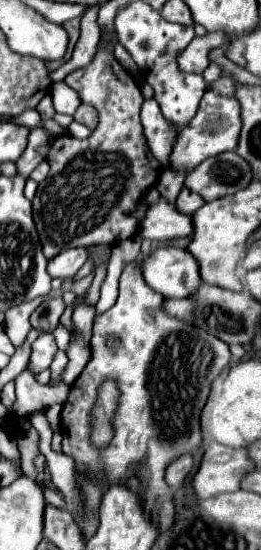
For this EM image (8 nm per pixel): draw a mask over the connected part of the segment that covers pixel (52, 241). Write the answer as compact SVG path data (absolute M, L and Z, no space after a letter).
M112 45L108 49L98 47L94 61L88 67L72 71L64 79L64 83L78 93L82 103L92 103L98 109L99 122L92 135L84 141L76 141L74 137L56 137L46 157L46 161L50 163L50 175L42 185L38 185L36 197L32 201L34 221L46 259L54 259L58 253L72 247L90 247L96 243L110 245L110 241L120 243L122 239L132 237L138 231L138 221L130 215L130 211L134 211L142 193L146 193L148 187L152 187L158 179L158 161L152 155L148 159L148 145L140 125L140 87L136 85L134 77L126 73L126 69L114 59Z

